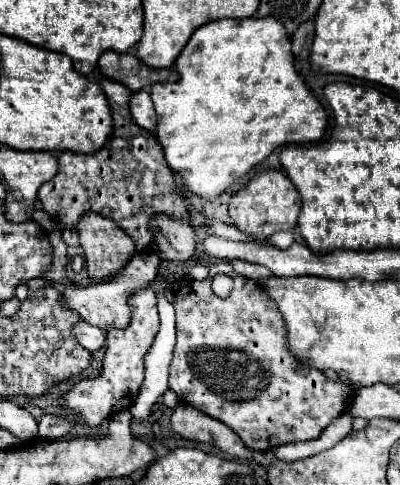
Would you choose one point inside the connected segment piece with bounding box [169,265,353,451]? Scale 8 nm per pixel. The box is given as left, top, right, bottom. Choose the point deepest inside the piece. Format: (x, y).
(244, 336)

